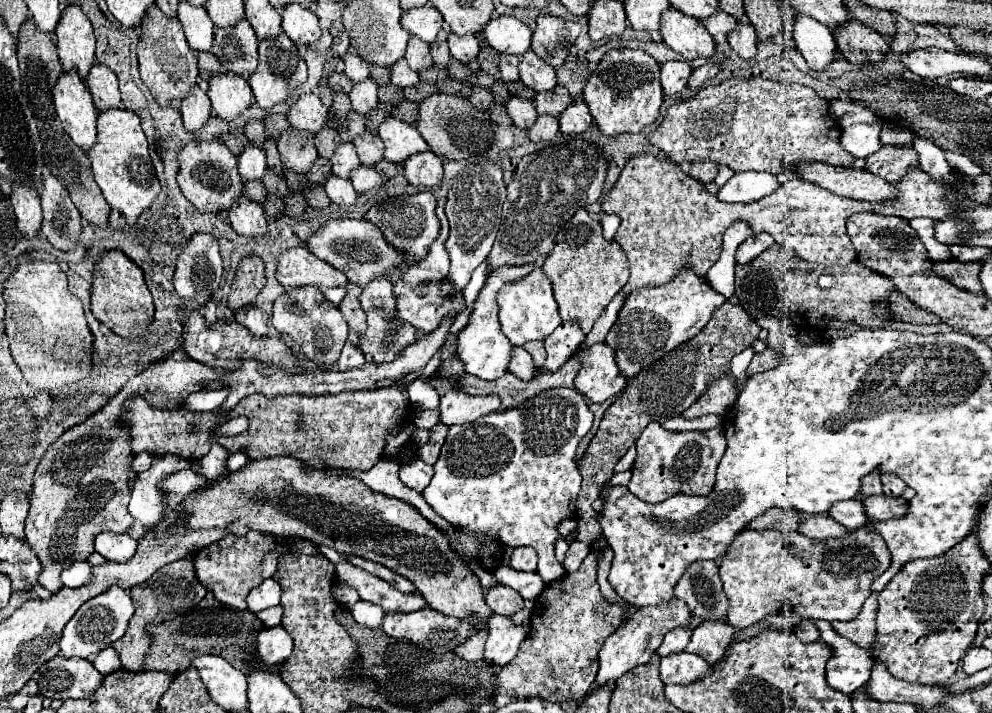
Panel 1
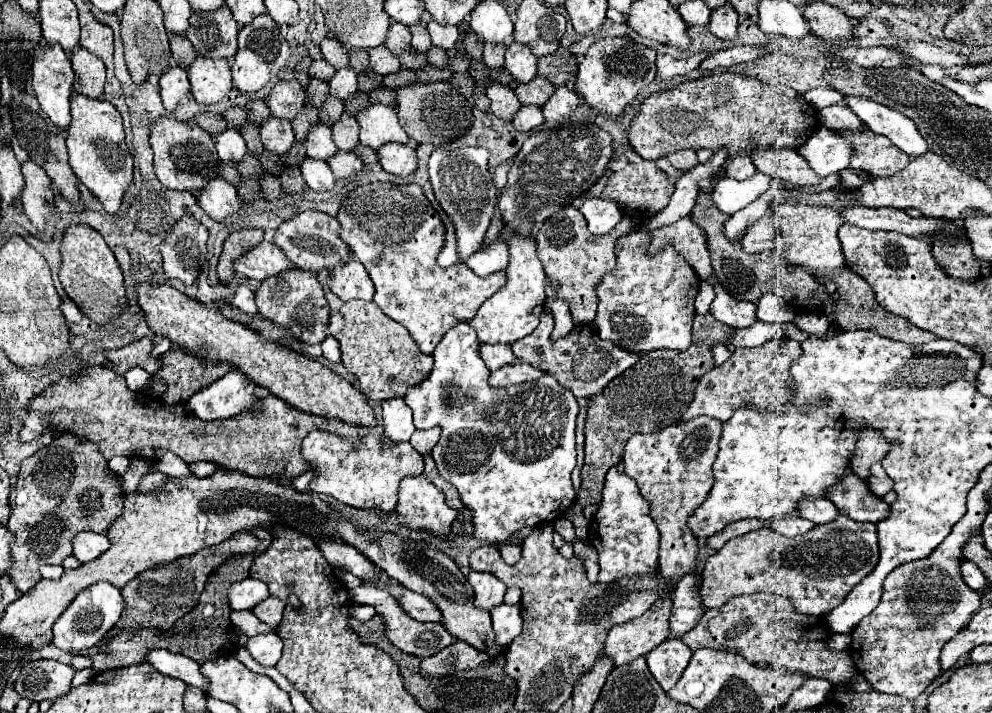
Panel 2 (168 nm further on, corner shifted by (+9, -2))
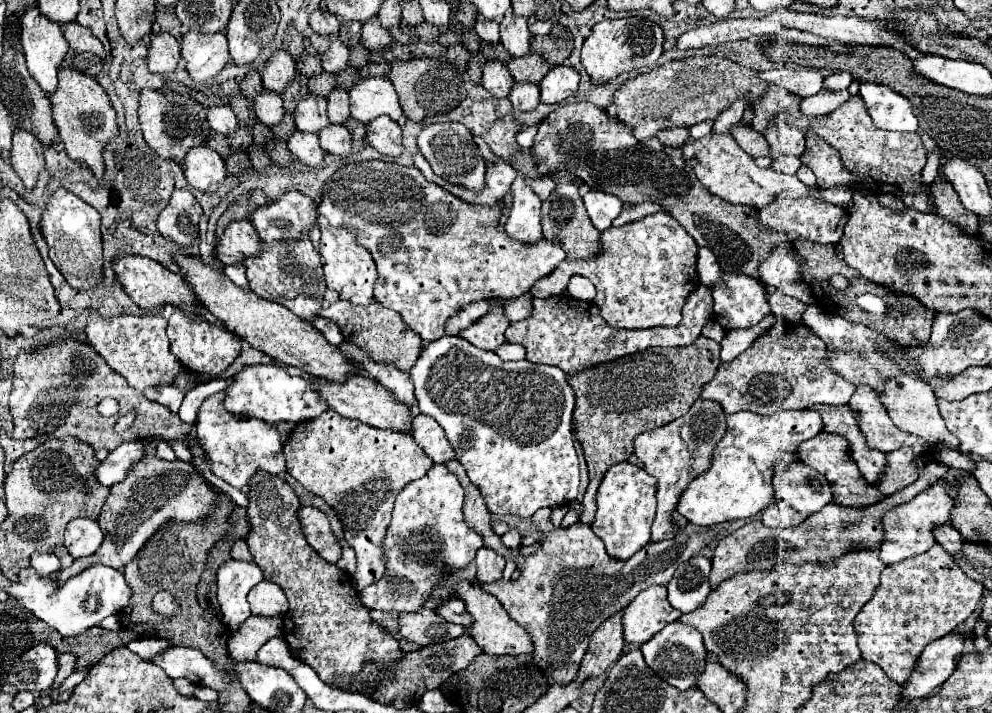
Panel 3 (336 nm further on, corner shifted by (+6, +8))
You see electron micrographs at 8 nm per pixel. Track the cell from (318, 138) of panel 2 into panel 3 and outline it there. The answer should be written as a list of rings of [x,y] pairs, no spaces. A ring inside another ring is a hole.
[[[309,92],[305,98],[301,98],[293,112],[297,130],[313,132],[313,134],[321,132],[321,128],[325,128],[325,124],[329,124],[325,106],[327,106],[327,100],[317,94]]]

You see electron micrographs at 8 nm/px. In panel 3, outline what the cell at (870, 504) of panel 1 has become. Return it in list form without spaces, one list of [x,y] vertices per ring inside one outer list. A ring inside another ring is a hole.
[[[821,432],[811,440],[805,440],[799,444],[797,448],[797,458],[805,464],[809,464],[811,468],[817,468],[831,484],[833,490],[833,500],[839,506],[849,506],[849,508],[867,508],[871,504],[877,504],[881,500],[881,494],[877,492],[877,488],[873,488],[873,484],[869,486],[861,472],[857,472],[857,466],[853,466],[853,460],[849,458],[849,442],[841,436],[835,434],[827,434]]]

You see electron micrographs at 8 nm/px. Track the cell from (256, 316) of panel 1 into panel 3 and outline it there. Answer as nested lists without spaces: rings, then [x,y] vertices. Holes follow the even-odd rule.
[[[241,262],[225,266],[225,274],[231,278],[233,284],[237,284],[239,288],[247,288],[247,280],[245,280],[245,266]]]

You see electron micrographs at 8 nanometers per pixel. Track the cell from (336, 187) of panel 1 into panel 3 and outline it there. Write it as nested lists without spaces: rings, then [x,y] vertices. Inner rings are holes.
[[[295,130],[289,140],[287,140],[287,148],[291,150],[291,154],[301,160],[307,166],[319,166],[323,164],[323,148],[317,144],[317,134],[309,134],[309,132],[299,132]]]

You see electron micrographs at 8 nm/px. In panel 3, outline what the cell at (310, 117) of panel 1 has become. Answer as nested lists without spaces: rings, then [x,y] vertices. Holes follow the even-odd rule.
[[[275,50],[261,70],[263,86],[271,92],[283,92],[295,76],[295,60],[287,50]]]

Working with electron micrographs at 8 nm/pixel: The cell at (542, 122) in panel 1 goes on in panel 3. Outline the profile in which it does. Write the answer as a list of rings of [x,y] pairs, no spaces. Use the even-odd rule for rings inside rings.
[[[515,82],[509,100],[513,102],[515,110],[533,110],[539,104],[539,86],[529,82]]]

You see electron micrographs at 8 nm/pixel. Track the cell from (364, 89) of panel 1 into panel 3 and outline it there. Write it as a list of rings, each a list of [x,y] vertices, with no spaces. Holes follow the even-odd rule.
[[[335,38],[329,44],[329,50],[321,56],[321,66],[325,72],[337,74],[339,70],[343,70],[347,66],[347,60],[349,60],[349,50],[343,46],[341,40]]]

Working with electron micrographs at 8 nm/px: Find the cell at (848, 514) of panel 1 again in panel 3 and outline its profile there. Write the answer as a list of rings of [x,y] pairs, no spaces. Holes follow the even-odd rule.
[[[795,462],[791,466],[775,464],[773,494],[803,516],[815,514],[833,500],[825,476],[803,462]]]

